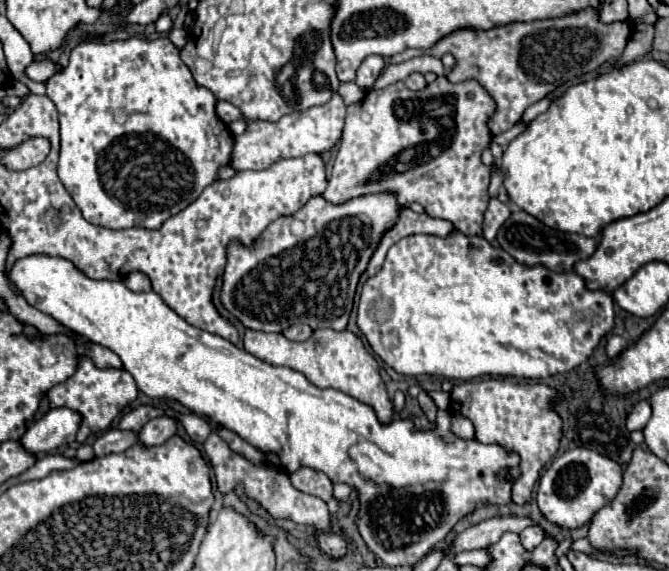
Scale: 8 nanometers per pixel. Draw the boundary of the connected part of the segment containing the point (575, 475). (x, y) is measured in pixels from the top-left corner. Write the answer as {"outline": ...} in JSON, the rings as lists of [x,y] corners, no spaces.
{"outline":[[[577,447],[555,457],[555,461],[543,473],[537,489],[537,503],[541,513],[551,523],[567,529],[577,529],[581,525],[587,525],[601,507],[607,507],[613,501],[621,489],[621,483],[623,469],[619,463],[591,449]]]}

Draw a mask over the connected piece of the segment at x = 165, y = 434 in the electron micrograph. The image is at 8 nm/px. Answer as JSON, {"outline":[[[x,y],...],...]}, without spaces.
{"outline":[[[157,417],[151,419],[141,431],[139,431],[139,443],[143,447],[155,447],[165,443],[169,437],[173,437],[177,431],[177,421],[171,417]]]}

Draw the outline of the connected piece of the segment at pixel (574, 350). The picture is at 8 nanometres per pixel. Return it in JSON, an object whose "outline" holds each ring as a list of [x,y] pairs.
{"outline":[[[453,231],[449,237],[409,235],[397,241],[389,249],[383,269],[363,285],[357,307],[361,333],[391,369],[403,375],[425,373],[459,381],[481,375],[543,379],[569,371],[591,355],[601,335],[613,327],[613,319],[613,299],[607,293],[603,295],[603,291],[589,291],[583,277],[553,273],[541,265],[519,265],[511,255],[491,247],[483,237],[467,237],[459,231]]]}

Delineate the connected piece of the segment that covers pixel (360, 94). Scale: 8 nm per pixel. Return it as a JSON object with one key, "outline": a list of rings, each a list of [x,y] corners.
{"outline":[[[341,83],[341,87],[339,87],[339,95],[343,97],[345,105],[349,105],[349,103],[357,103],[357,101],[361,101],[361,99],[365,97],[365,91],[359,89],[355,83]]]}

